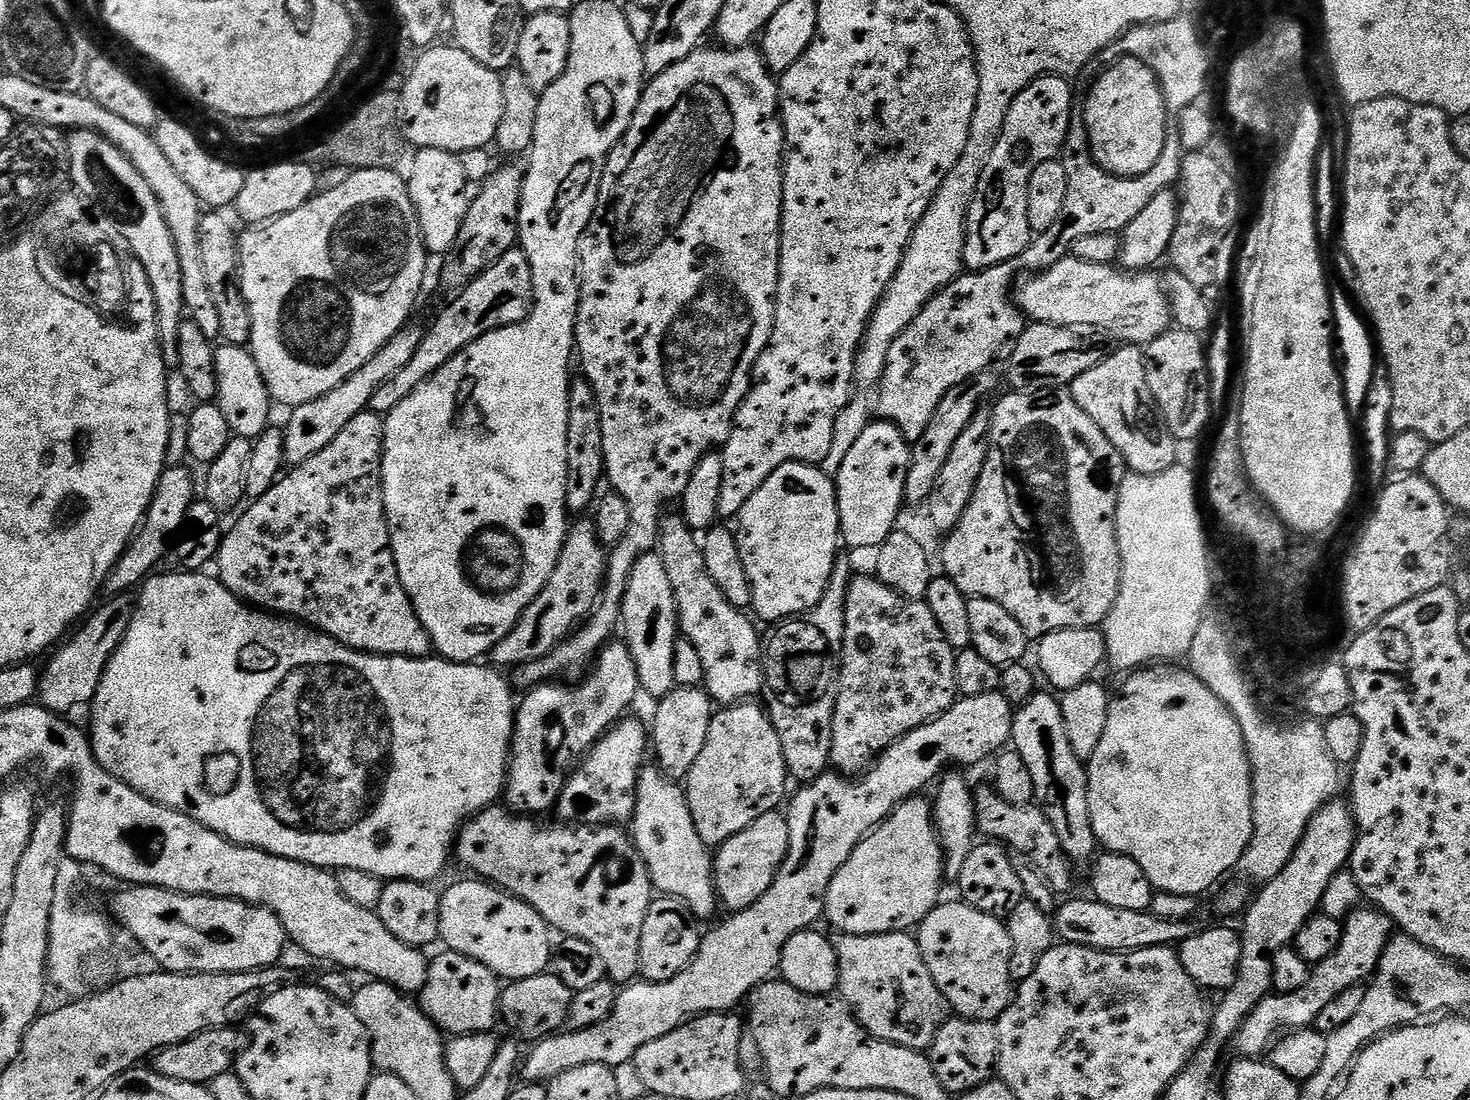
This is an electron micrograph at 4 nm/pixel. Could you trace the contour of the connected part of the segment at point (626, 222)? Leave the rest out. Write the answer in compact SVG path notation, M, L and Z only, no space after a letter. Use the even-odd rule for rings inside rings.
M701 46L696 51L691 52L686 58L682 58L682 62L678 62L674 66L670 66L670 70L666 70L662 74L651 77L645 83L644 92L640 96L638 106L634 110L634 118L630 122L630 126L626 130L626 134L615 144L612 148L612 153L609 154L607 162L604 164L604 173L602 174L602 182L600 183L600 193L598 194L598 202L596 203L596 212L592 215L592 221L586 226L586 230L580 235L580 245L578 246L578 254L580 259L578 261L578 275L580 277L580 301L578 302L578 310L576 311L576 347L574 349L575 355L578 357L578 364L584 367L582 372L583 379L589 380L592 383L594 394L598 398L598 410L602 414L602 450L604 451L604 470L606 473L606 480L609 484L611 491L622 494L622 498L626 498L626 506L630 506L630 530L626 530L626 538L622 538L622 542L618 542L615 548L611 549L610 555L606 560L606 575L604 577L604 586L602 589L602 599L593 607L589 617L583 624L577 627L576 631L563 640L555 650L546 658L535 660L529 664L521 664L519 668L515 669L514 676L516 676L515 683L528 684L527 686L539 686L545 682L555 681L557 678L563 678L565 681L575 681L581 674L587 673L589 669L595 665L598 659L598 653L613 639L612 631L617 631L618 625L621 623L622 617L620 614L620 603L624 600L626 594L626 586L628 585L628 576L634 570L634 566L638 562L638 558L642 558L646 553L653 551L657 547L660 539L660 521L666 515L668 503L679 501L686 490L687 484L690 482L690 474L694 474L694 466L698 466L698 462L702 462L702 458L708 455L709 452L719 449L727 442L734 427L734 417L736 411L740 408L740 403L748 397L748 391L752 389L754 383L754 369L758 358L763 354L768 345L772 343L772 327L776 324L776 291L778 290L778 278L780 277L780 216L784 213L784 158L786 155L786 141L784 139L784 125L777 119L780 110L780 90L778 87L777 77L768 68L768 63L764 60L764 53L756 46L745 46L743 48L725 48L723 46L715 46L716 48L708 48L709 46Z

